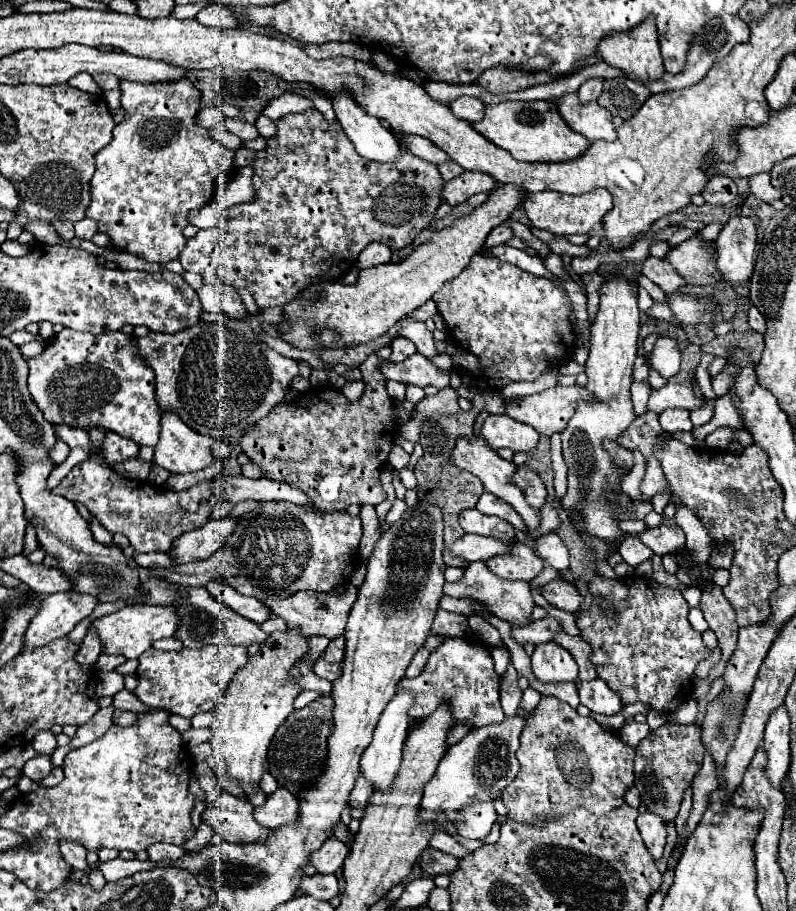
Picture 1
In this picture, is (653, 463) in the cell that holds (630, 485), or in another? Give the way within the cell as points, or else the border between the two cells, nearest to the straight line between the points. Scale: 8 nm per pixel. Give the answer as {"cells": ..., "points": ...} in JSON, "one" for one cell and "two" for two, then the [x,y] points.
{"cells":"two","points":[[646,459],[646,472],[643,476],[643,479],[641,480],[639,490],[643,496],[648,496],[650,499]]}

